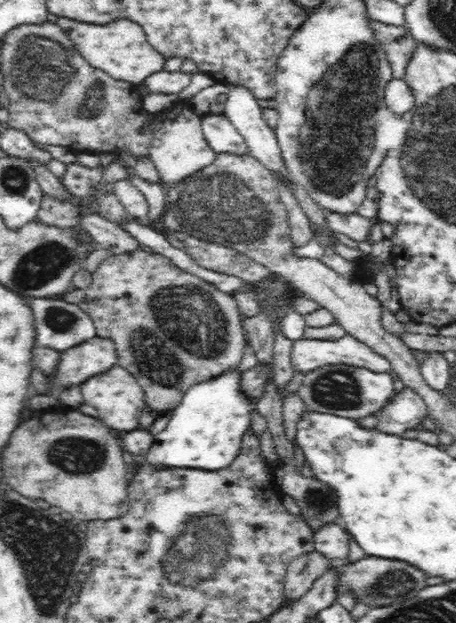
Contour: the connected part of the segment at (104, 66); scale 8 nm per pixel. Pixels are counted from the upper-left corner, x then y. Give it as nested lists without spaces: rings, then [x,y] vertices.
[[[60,16],[55,23],[68,33],[70,40],[77,45],[78,52],[93,68],[106,72],[115,80],[139,84],[153,72],[161,71],[167,59],[149,43],[142,25],[135,21],[115,20],[109,24],[96,25]]]

